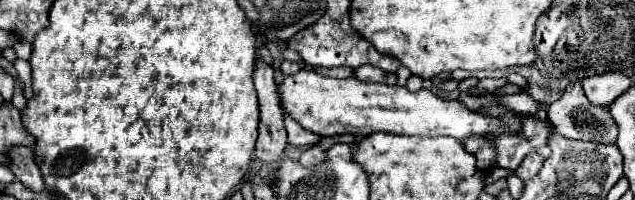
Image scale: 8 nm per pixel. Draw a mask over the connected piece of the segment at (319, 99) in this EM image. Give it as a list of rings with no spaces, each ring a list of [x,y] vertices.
[[[300,70],[294,76],[284,76],[282,88],[278,88],[280,104],[288,114],[306,130],[318,136],[354,134],[356,138],[370,136],[374,132],[406,134],[406,136],[452,136],[456,140],[468,140],[468,136],[488,136],[496,144],[496,162],[500,168],[516,170],[520,162],[540,146],[546,146],[554,134],[552,122],[538,116],[520,114],[518,128],[512,128],[500,116],[488,116],[478,110],[470,110],[460,100],[446,100],[430,90],[410,92],[404,86],[360,82],[358,78],[326,78],[316,72]]]

